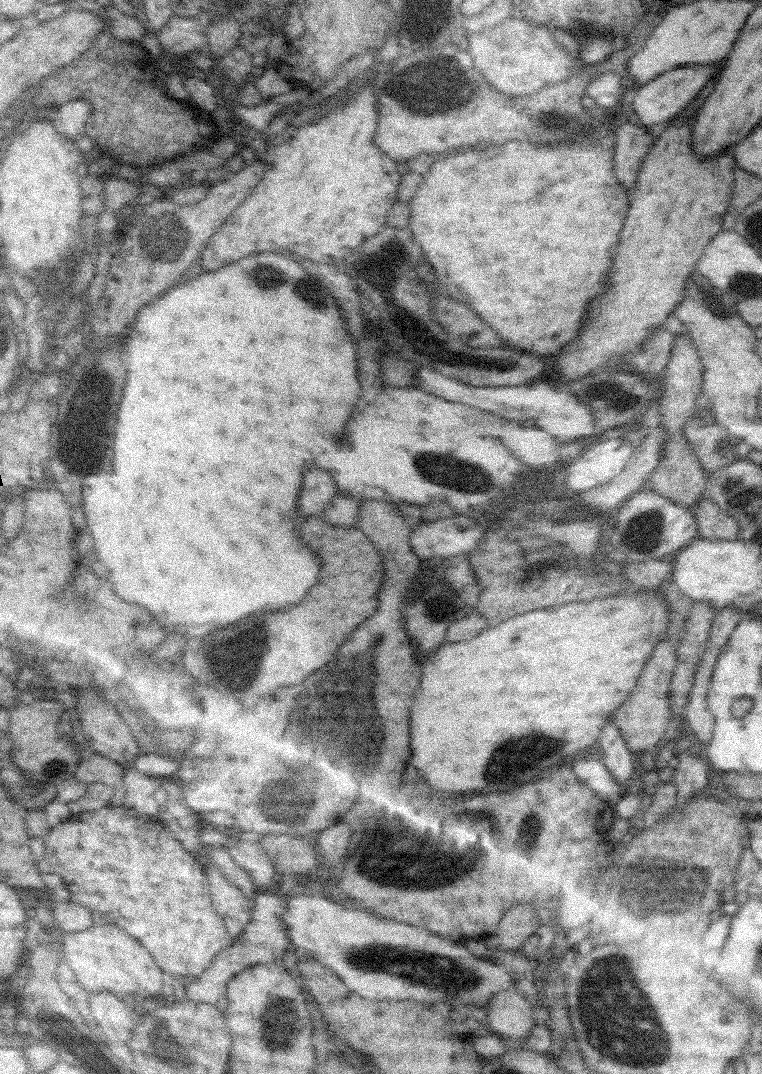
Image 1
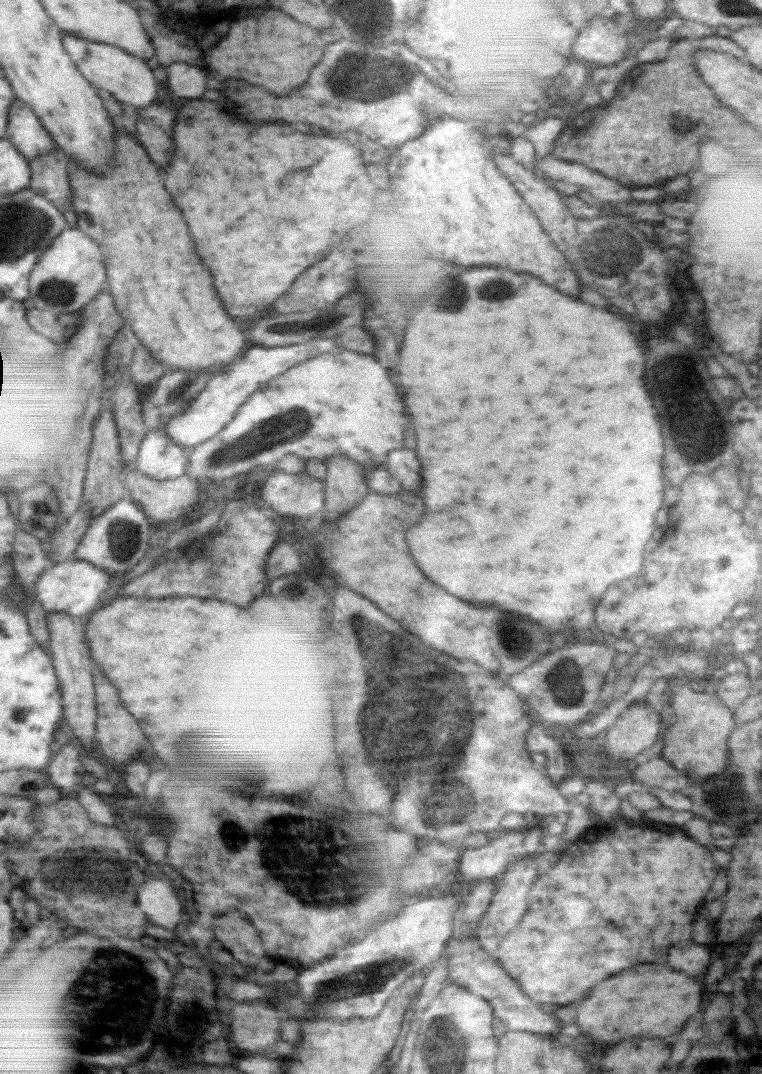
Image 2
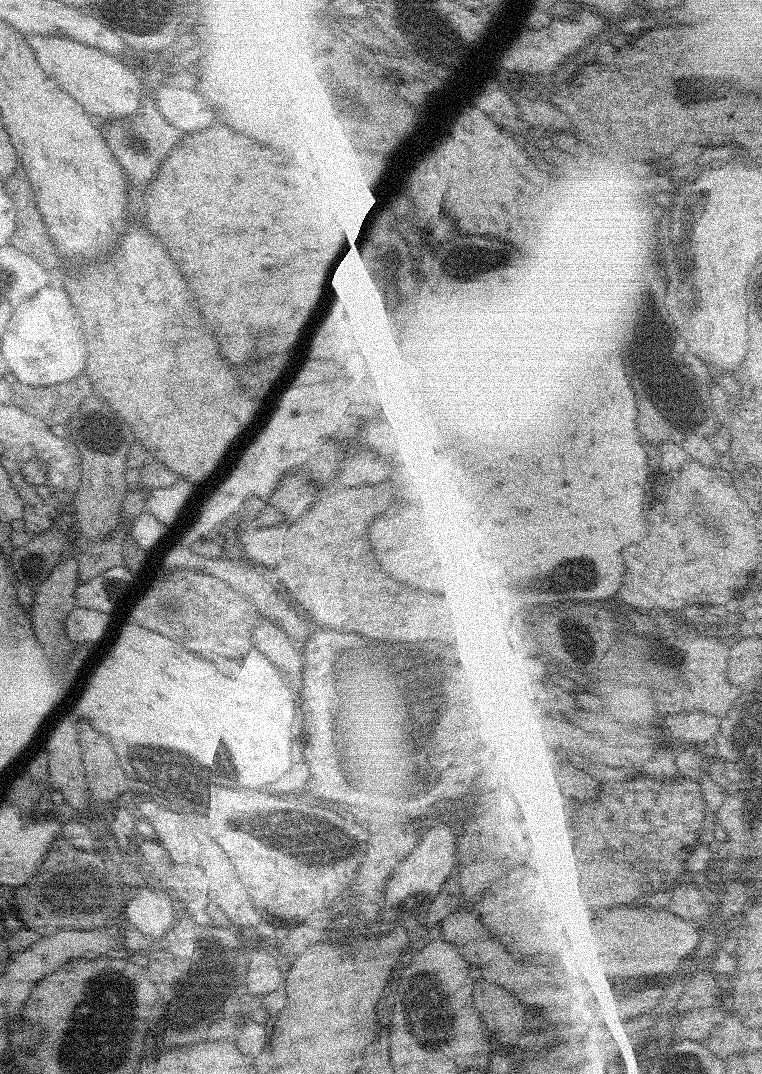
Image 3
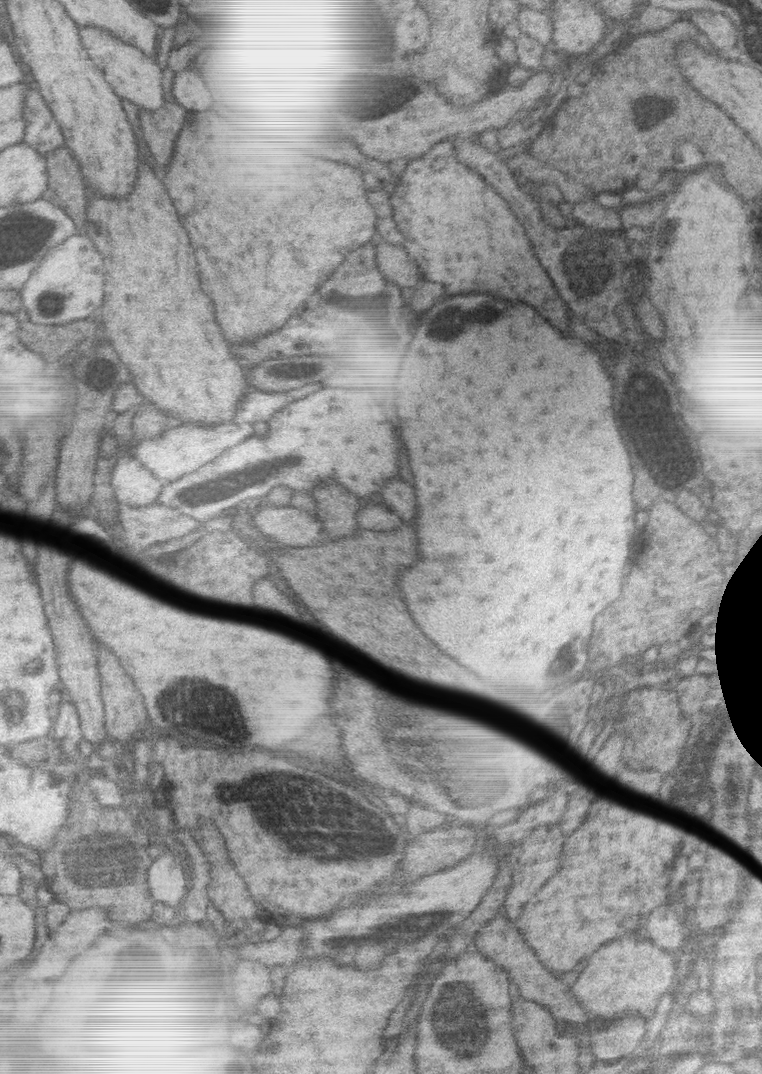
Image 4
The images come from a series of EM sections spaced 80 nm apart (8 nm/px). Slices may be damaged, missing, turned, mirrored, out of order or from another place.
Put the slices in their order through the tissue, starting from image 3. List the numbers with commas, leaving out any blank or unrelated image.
3, 4, 2, 1

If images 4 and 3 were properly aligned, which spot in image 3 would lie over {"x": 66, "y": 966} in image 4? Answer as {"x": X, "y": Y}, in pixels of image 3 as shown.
{"x": 32, "y": 990}

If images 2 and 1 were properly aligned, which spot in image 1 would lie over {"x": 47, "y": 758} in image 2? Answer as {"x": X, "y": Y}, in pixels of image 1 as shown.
{"x": 709, "y": 754}

